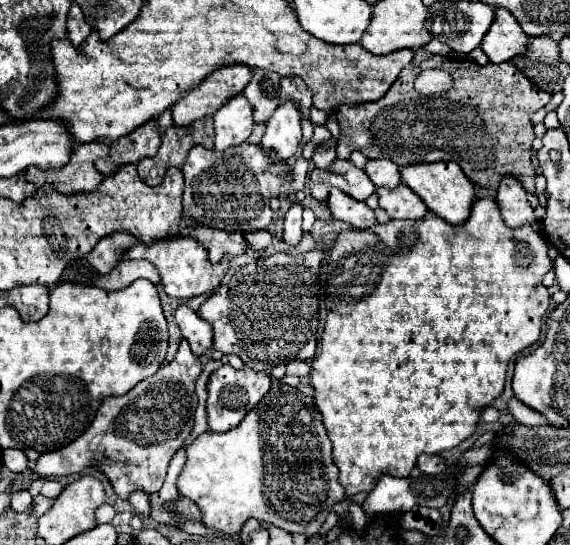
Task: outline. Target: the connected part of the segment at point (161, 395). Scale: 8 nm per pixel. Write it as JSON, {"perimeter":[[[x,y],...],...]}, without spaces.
{"perimeter":[[[182,339],[176,357],[168,365],[162,365],[152,377],[142,379],[126,395],[106,397],[88,431],[58,451],[40,453],[36,467],[30,473],[36,479],[62,477],[78,473],[98,461],[118,497],[126,499],[134,489],[156,493],[164,483],[172,455],[186,443],[192,431],[198,403],[194,381],[200,371],[202,363],[198,355],[194,355],[186,339]]]}

